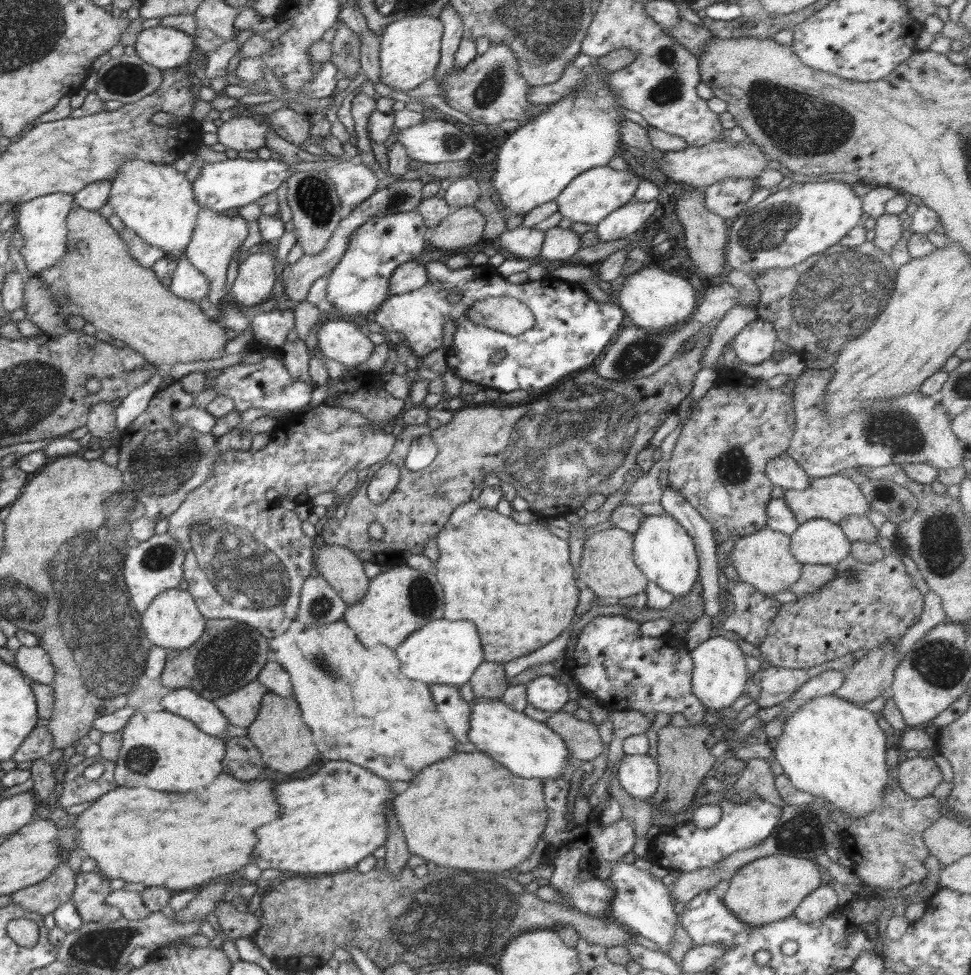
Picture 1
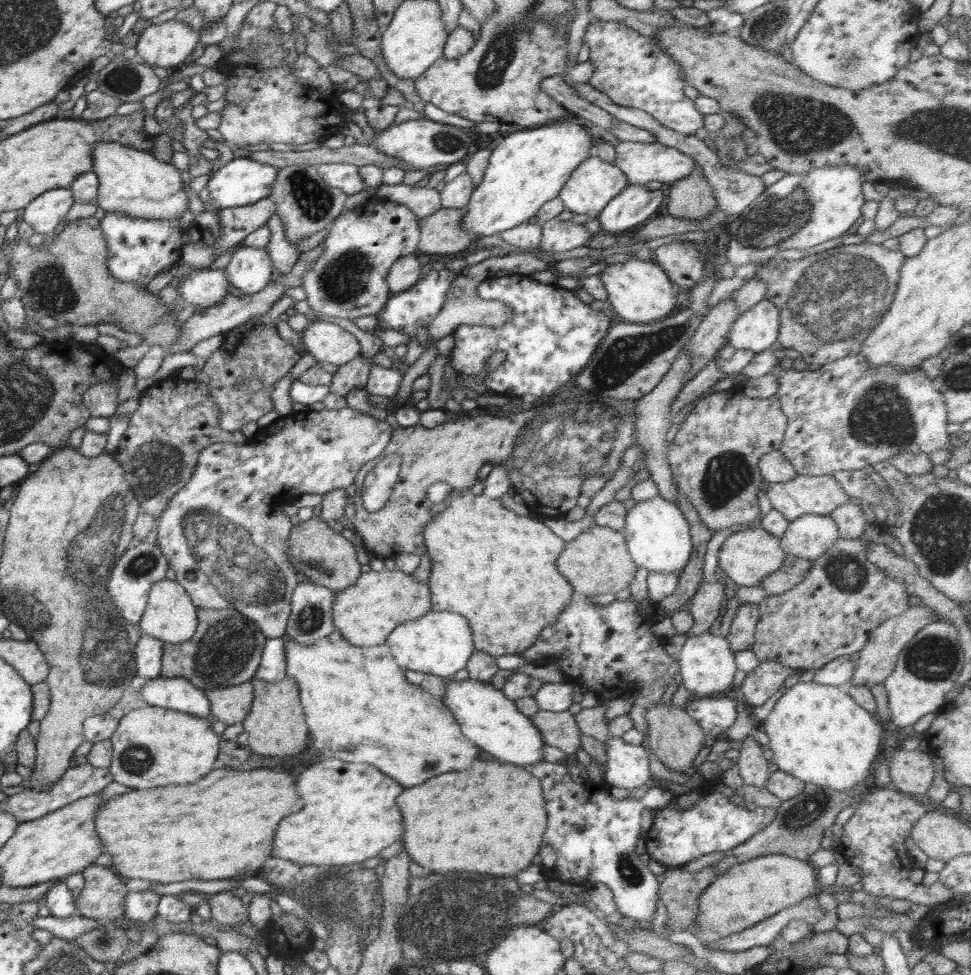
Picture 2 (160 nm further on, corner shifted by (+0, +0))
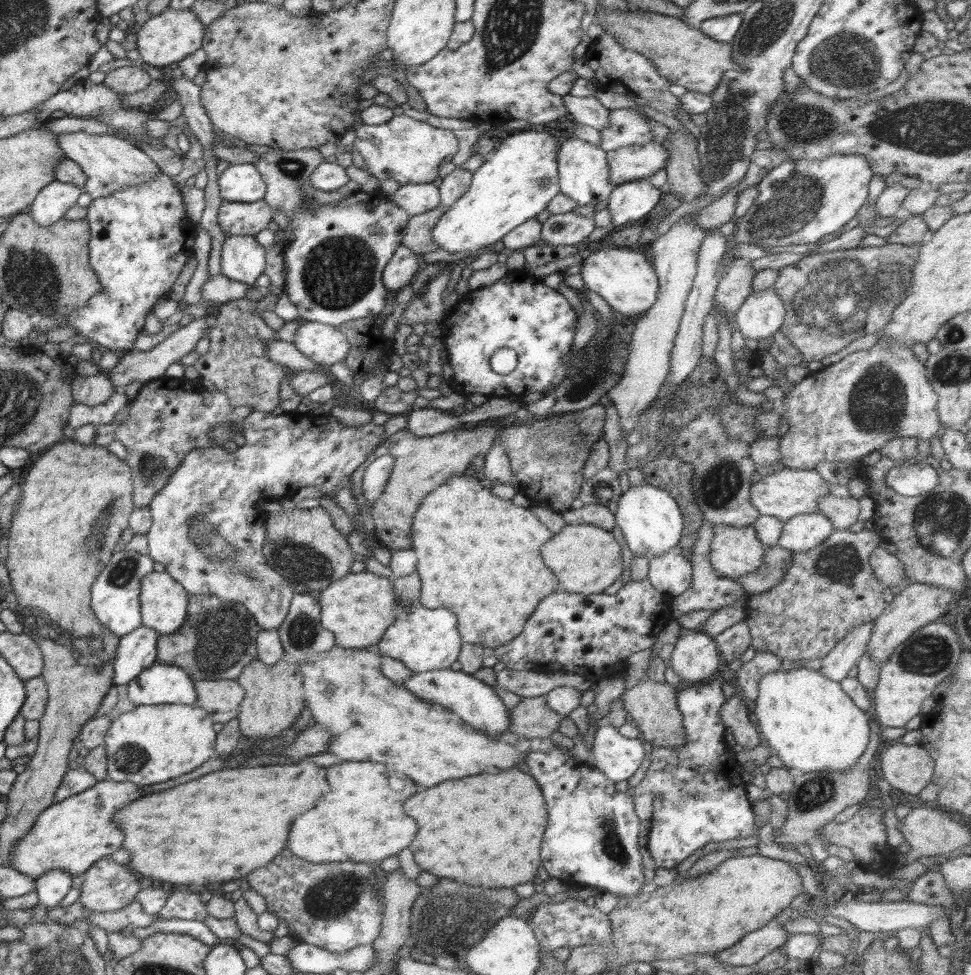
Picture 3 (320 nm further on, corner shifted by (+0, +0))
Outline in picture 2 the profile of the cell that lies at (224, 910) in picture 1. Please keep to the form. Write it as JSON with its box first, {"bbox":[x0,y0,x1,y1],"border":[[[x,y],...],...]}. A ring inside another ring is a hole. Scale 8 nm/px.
{"bbox":[208,891,249,928],"border":[[[221,891],[208,897],[211,917],[216,922],[230,928],[239,927],[249,920],[247,905],[234,892]]]}

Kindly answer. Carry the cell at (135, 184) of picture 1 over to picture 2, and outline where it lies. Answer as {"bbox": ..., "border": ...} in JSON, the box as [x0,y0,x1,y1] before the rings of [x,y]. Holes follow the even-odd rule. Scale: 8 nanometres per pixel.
{"bbox":[70,141,188,221],"border":[[[98,141],[91,152],[94,172],[76,176],[70,190],[76,202],[96,198],[106,212],[150,220],[178,221],[188,207],[188,195],[183,190],[181,173],[170,163],[156,159],[150,152],[139,151],[114,141]]]}

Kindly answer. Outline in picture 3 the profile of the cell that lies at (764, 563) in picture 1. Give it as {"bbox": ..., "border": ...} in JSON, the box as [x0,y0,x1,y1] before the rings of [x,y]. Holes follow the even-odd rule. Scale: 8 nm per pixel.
{"bbox":[709,526,768,581],"border":[[[749,526],[715,527],[709,556],[712,567],[722,576],[737,581],[739,576],[752,573],[764,562],[768,552]]]}

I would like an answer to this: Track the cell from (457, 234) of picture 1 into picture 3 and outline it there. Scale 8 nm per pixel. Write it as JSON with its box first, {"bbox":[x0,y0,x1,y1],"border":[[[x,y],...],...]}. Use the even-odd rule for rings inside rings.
{"bbox":[401,204,446,255],"border":[[[440,204],[428,212],[411,216],[404,227],[401,244],[419,255],[436,250],[439,246],[431,239],[431,232],[446,209]]]}

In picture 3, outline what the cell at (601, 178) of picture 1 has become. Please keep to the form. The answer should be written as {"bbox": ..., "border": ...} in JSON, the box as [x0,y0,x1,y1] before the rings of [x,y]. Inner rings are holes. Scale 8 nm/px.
{"bbox":[557,136,614,207],"border":[[[573,136],[559,144],[557,163],[560,193],[575,200],[579,206],[595,207],[598,202],[606,200],[612,193],[614,185],[610,181],[607,152],[600,147]]]}

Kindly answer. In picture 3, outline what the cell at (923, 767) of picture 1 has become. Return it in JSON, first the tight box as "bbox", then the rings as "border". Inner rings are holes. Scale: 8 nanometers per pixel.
{"bbox":[879,742,934,794],"border":[[[898,742],[886,750],[880,752],[881,760],[879,765],[882,769],[884,780],[890,783],[893,790],[901,790],[906,794],[919,794],[922,788],[932,781],[934,772],[934,760],[932,757],[918,744],[908,745]]]}

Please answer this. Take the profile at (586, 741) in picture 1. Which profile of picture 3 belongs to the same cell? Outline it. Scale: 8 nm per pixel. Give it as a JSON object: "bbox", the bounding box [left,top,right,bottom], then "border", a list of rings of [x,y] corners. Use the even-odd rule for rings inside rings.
{"bbox":[509,695,562,739],"border":[[[545,695],[521,697],[521,701],[509,709],[509,730],[527,739],[546,738],[557,731],[562,717],[547,705]]]}

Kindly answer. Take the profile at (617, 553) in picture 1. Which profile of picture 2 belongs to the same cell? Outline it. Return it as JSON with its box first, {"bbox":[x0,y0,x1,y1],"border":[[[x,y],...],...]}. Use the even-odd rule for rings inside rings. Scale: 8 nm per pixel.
{"bbox":[556,526,637,599],"border":[[[594,526],[584,530],[572,542],[566,543],[564,552],[556,560],[558,572],[572,585],[574,593],[589,599],[603,594],[618,594],[632,584],[637,567],[627,550],[626,538],[619,531]]]}

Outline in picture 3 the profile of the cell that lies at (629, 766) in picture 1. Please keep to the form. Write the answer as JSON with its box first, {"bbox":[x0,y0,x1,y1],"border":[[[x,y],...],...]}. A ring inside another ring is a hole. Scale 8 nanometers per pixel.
{"bbox":[590,722,648,784],"border":[[[604,722],[594,734],[590,762],[616,784],[640,768],[648,748],[642,738],[622,736],[616,727]]]}

